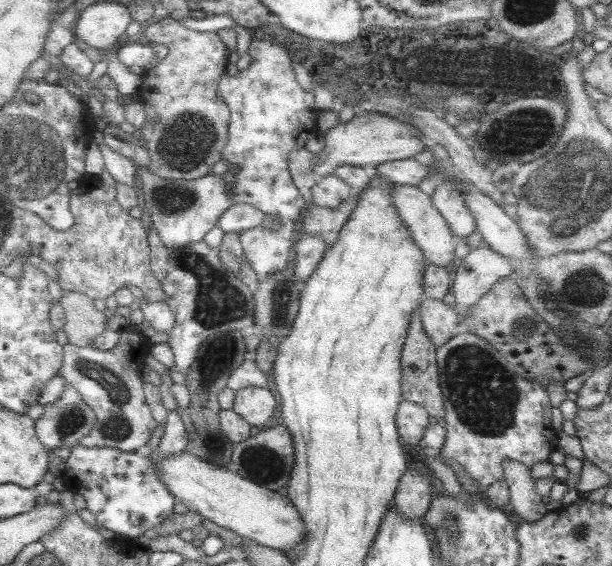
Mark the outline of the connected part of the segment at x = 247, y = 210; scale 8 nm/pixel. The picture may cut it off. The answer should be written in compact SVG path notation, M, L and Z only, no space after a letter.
M233 205L233 209L229 209L225 213L225 217L221 217L221 221L217 223L219 229L225 229L227 233L241 233L247 229L255 229L255 227L269 227L269 229L279 229L279 221L267 217L263 211L259 211L253 205Z

